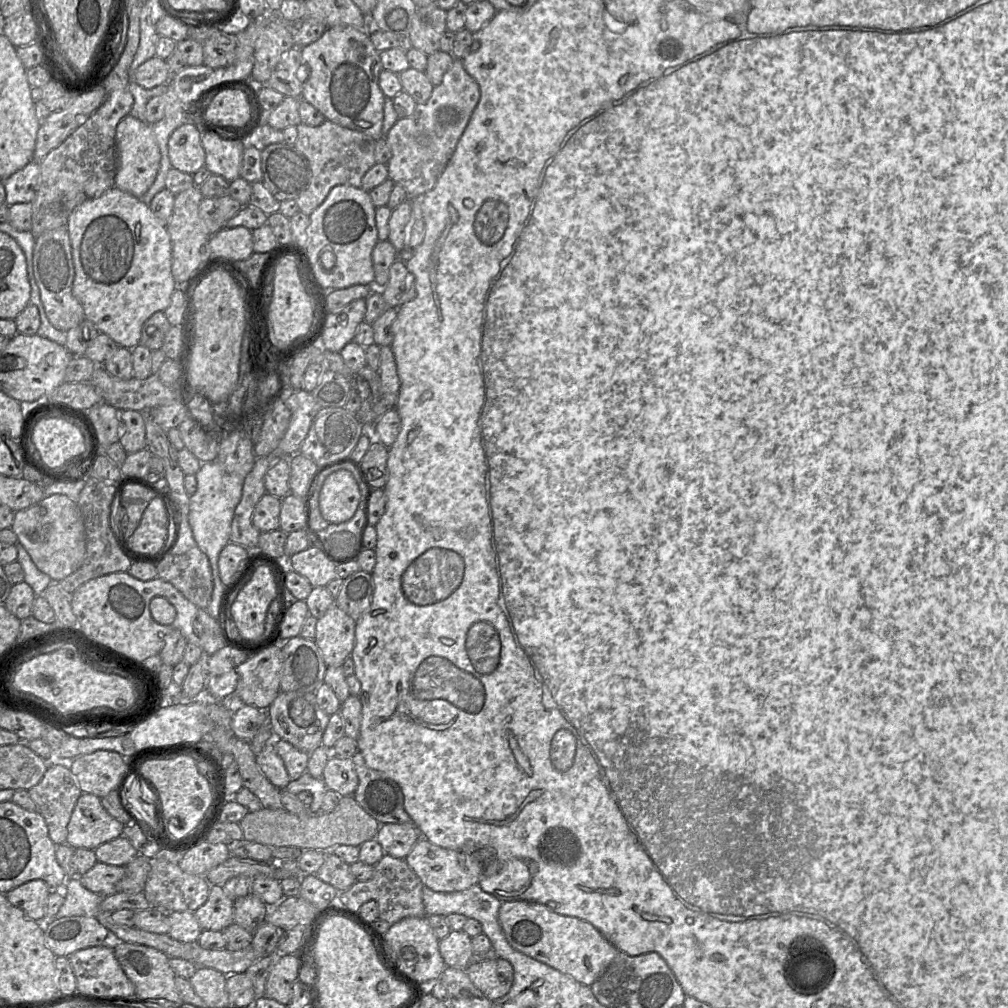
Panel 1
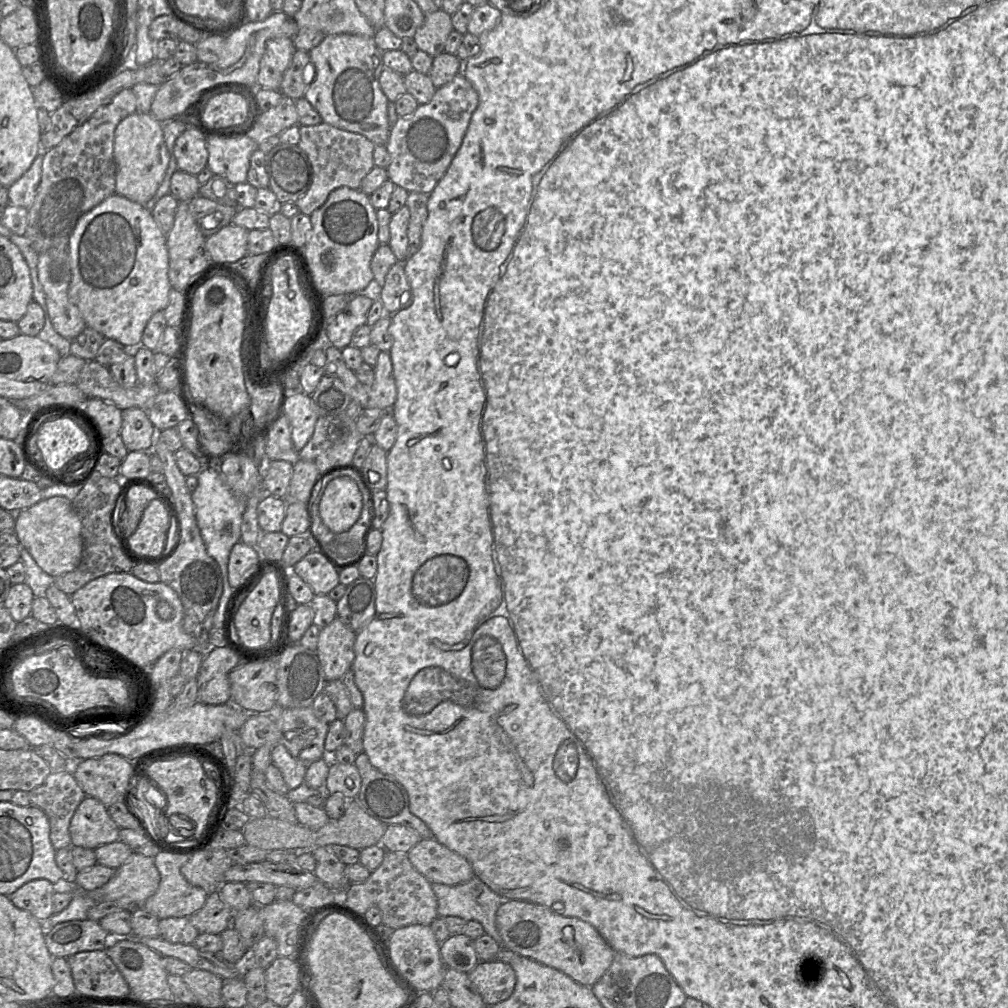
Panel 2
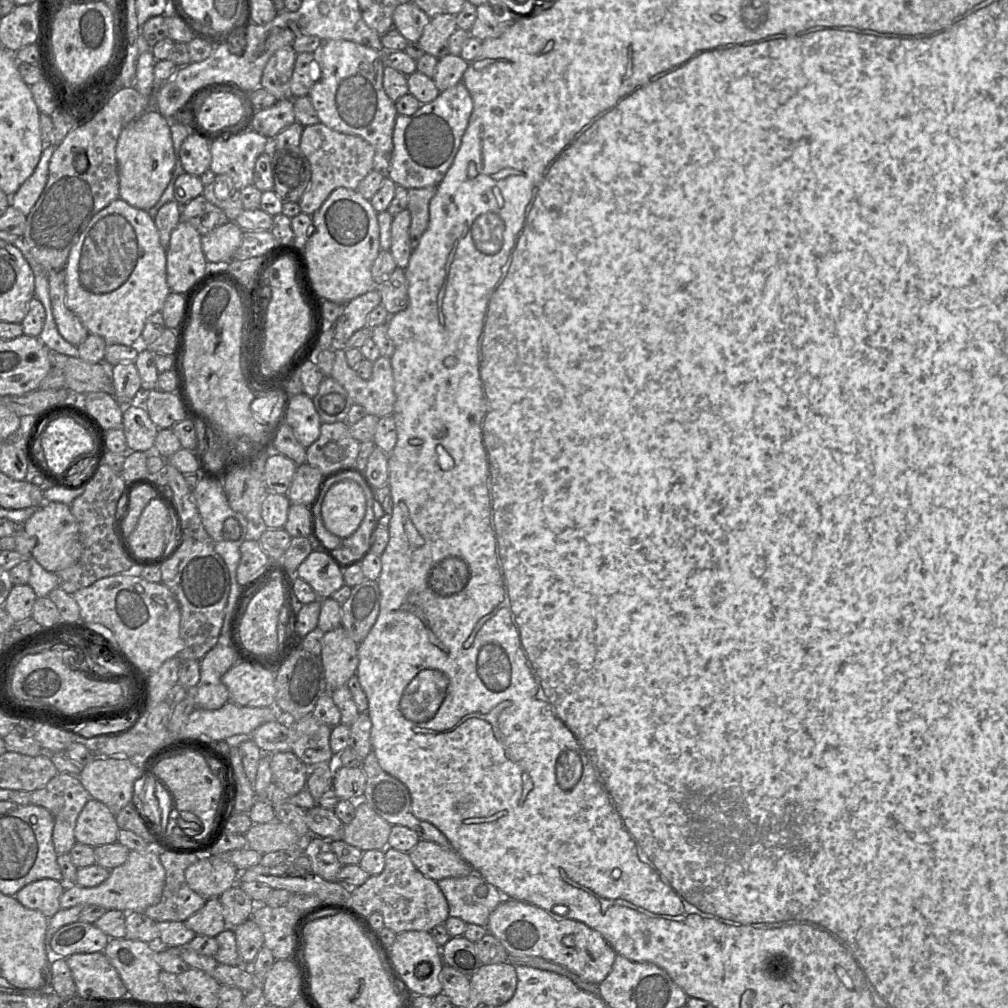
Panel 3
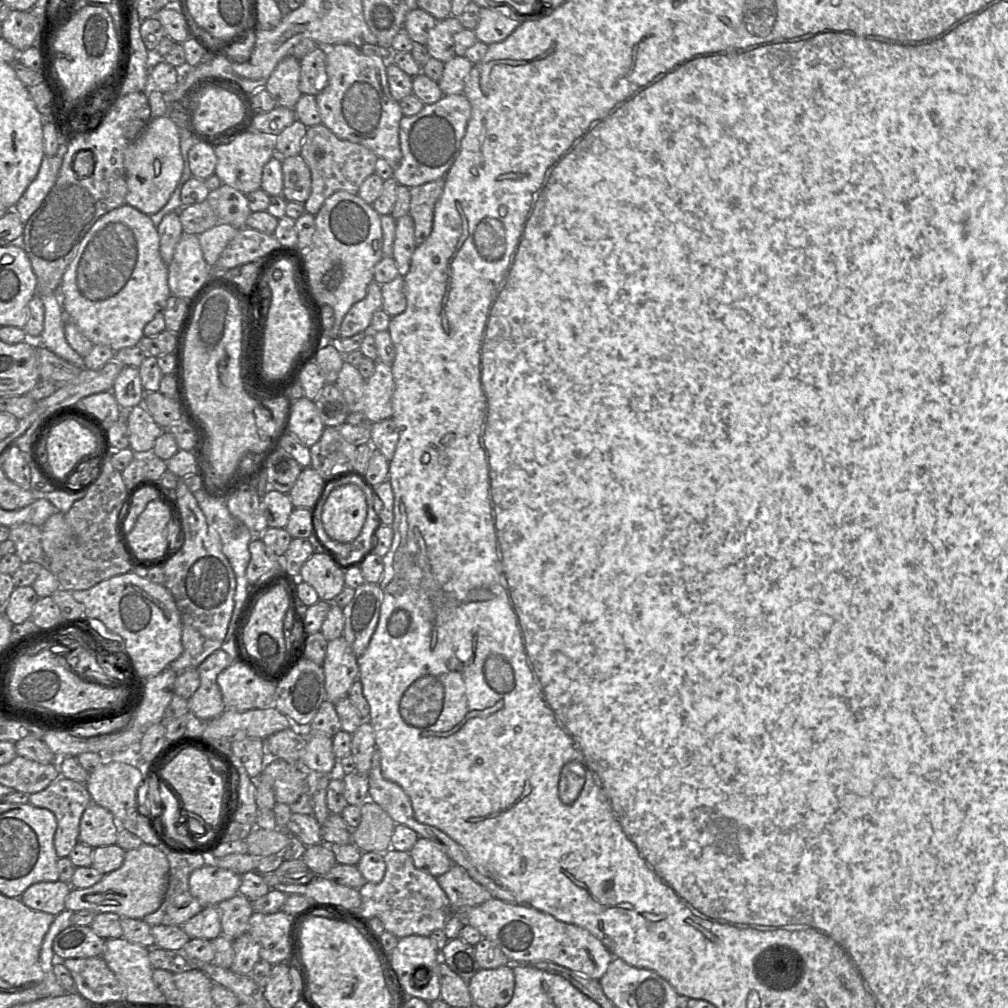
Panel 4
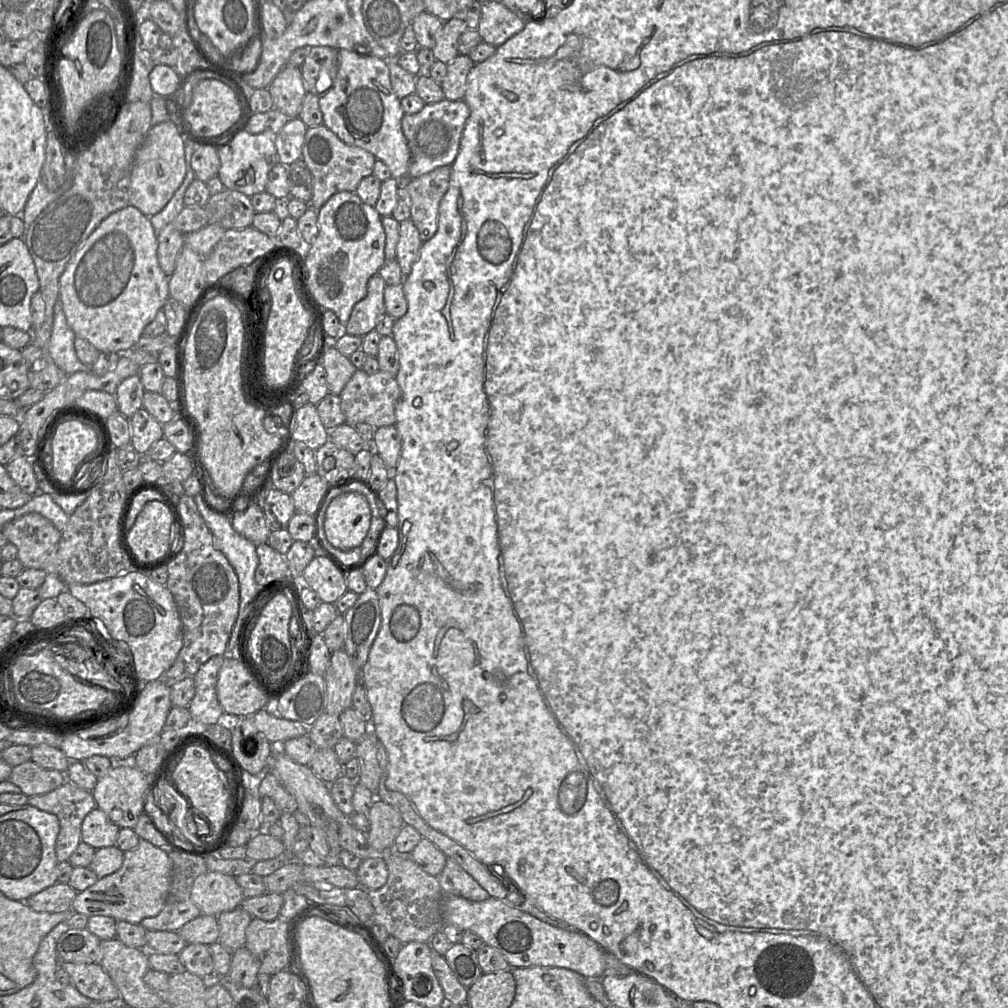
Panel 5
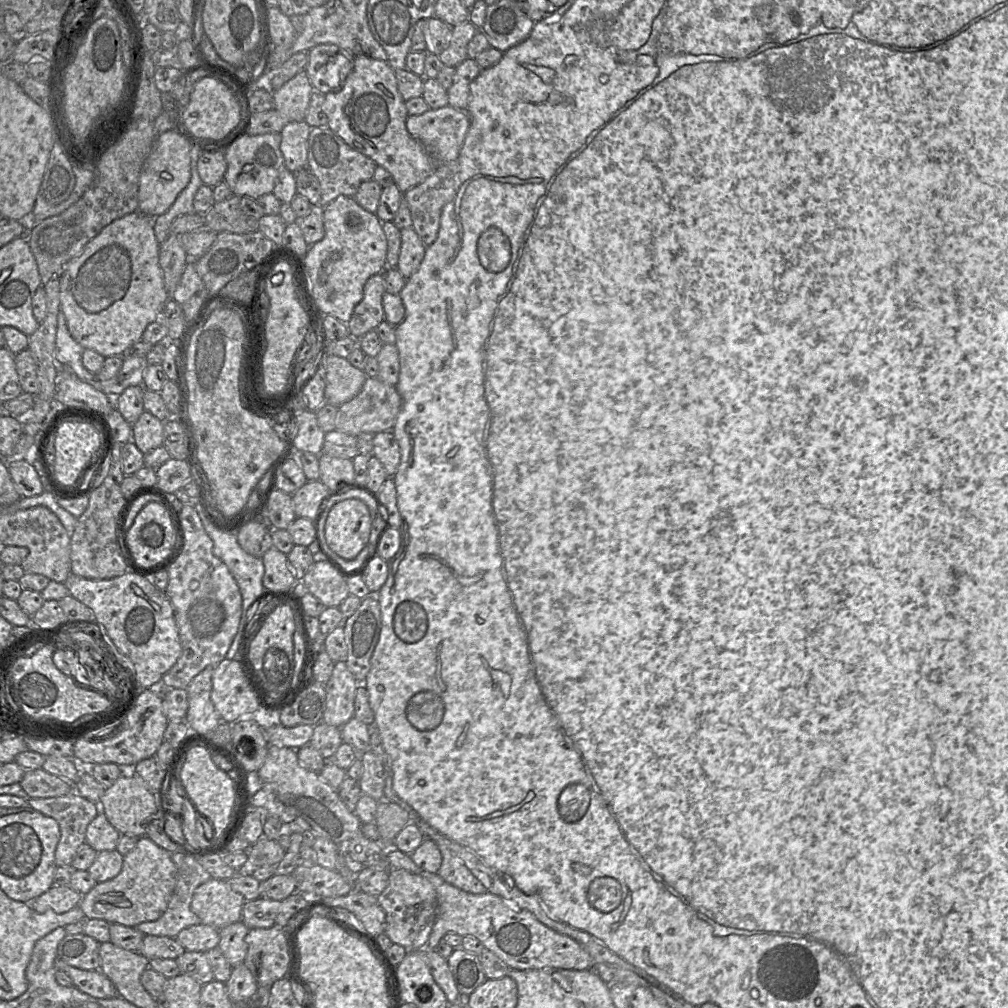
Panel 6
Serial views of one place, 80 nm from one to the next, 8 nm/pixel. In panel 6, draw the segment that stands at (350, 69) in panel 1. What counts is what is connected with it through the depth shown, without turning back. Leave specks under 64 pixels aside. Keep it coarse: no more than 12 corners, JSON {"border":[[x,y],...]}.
{"border":[[354,56],[328,127],[402,193],[445,163],[407,130],[395,70]]}

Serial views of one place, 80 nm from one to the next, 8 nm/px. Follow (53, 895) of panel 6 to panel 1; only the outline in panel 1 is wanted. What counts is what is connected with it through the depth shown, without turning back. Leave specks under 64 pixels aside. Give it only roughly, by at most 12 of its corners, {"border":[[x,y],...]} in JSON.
{"border":[[41,879],[6,893],[9,902],[45,925],[51,889]]}

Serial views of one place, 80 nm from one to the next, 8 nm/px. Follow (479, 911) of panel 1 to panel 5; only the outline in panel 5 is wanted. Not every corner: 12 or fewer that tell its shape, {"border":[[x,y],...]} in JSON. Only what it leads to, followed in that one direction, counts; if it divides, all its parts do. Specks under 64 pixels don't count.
{"border":[[451,858],[436,877],[444,894],[476,902],[489,893]]}

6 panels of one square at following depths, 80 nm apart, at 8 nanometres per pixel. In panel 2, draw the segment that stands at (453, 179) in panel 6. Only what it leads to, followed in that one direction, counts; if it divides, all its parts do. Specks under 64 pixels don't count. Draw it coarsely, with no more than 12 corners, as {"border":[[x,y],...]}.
{"border":[[409,192],[407,259],[421,247],[429,194]]}

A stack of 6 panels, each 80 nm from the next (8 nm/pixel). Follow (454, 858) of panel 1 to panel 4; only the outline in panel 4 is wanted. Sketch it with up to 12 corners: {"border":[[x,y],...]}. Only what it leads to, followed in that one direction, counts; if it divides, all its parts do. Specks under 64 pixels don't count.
{"border":[[420,837],[409,853],[416,868],[435,878],[453,865],[449,856]]}

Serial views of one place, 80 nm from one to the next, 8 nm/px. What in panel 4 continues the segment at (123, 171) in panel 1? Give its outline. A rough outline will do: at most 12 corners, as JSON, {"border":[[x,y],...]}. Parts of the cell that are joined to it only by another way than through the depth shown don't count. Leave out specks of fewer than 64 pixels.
{"border":[[151,119],[126,148],[126,204],[146,215],[183,172],[179,127]]}

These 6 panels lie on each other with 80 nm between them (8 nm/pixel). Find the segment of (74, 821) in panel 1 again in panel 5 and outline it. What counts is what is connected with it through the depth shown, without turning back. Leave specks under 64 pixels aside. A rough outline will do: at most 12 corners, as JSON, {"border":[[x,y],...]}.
{"border":[[96,807],[81,839],[94,849],[115,846],[120,829]]}

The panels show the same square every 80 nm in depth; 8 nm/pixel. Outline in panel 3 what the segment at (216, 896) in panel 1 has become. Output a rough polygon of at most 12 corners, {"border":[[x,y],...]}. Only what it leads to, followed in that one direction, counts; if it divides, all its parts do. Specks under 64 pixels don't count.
{"border":[[210,898],[184,923],[197,935],[226,929],[220,899]]}

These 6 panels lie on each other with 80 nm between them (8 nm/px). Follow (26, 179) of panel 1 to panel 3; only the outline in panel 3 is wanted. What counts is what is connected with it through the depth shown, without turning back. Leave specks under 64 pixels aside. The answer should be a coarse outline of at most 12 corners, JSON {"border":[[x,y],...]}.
{"border":[[45,145],[33,174],[10,197],[25,216],[41,196],[57,146]]}

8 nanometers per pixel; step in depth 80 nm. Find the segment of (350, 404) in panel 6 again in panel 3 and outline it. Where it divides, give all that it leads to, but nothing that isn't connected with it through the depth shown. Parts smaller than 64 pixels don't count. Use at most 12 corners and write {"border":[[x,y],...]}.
{"border":[[334,345],[330,376],[351,403],[378,418],[395,403],[389,357],[373,362],[369,379],[351,368],[345,349]]}

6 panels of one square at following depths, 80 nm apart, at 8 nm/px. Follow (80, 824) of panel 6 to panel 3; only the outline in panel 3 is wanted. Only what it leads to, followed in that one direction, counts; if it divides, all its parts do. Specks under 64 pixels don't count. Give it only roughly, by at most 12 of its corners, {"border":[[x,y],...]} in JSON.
{"border":[[58,773],[30,803],[54,818],[57,855],[77,843],[77,818],[91,799],[78,776]]}

